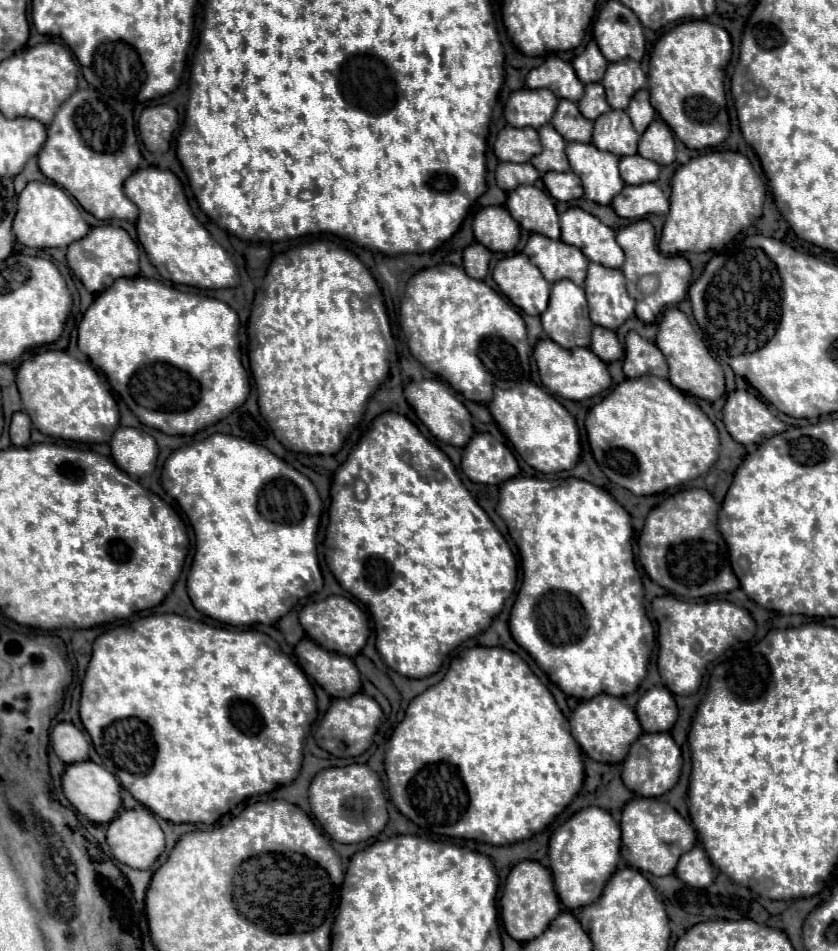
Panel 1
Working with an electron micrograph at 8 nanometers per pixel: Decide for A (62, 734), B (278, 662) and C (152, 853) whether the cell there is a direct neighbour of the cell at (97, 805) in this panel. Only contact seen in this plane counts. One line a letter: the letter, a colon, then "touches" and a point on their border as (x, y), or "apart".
A: touches (77, 762)
B: touches (112, 774)
C: touches (116, 815)

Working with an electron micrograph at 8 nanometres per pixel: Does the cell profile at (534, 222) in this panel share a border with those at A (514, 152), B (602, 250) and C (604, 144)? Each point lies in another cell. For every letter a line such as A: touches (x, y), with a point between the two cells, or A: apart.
A: apart
B: touches (559, 227)
C: apart

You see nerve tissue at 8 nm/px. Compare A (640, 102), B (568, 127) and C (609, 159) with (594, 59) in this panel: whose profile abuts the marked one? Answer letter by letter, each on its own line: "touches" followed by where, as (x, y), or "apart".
A: apart
B: apart
C: apart

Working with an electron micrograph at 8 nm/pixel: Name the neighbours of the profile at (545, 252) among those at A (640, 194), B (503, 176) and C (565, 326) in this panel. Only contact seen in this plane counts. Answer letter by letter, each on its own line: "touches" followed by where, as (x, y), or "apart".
A: apart
B: apart
C: touches (570, 280)

